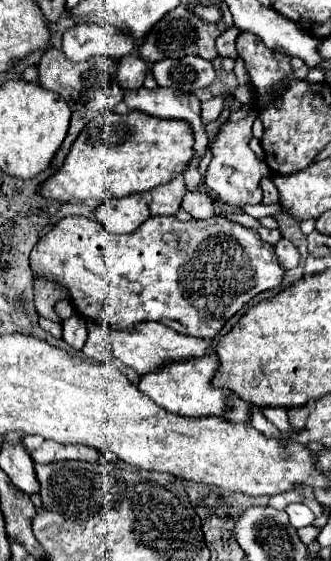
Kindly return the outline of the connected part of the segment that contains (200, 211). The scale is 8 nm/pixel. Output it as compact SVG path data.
M187 193L181 201L181 207L191 213L195 219L207 219L213 217L213 201L207 195L201 193Z

